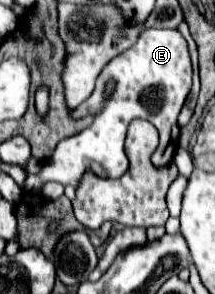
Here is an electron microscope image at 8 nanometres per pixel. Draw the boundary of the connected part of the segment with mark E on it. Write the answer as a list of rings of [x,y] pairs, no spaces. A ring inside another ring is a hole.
[[[144,29],[134,47],[122,51],[114,59],[106,63],[102,73],[96,79],[96,87],[88,101],[92,101],[90,111],[96,113],[96,119],[90,127],[80,131],[78,135],[66,137],[56,145],[54,155],[42,167],[38,175],[28,175],[26,191],[40,191],[40,187],[48,181],[58,181],[62,185],[72,185],[74,189],[80,185],[82,175],[86,171],[100,173],[116,179],[128,171],[128,157],[124,153],[124,139],[128,123],[136,117],[148,119],[160,133],[160,145],[152,153],[152,165],[164,167],[172,163],[178,143],[178,113],[190,93],[193,69],[184,37],[176,29]],[[114,79],[116,91],[110,97],[104,97],[104,85]]]

